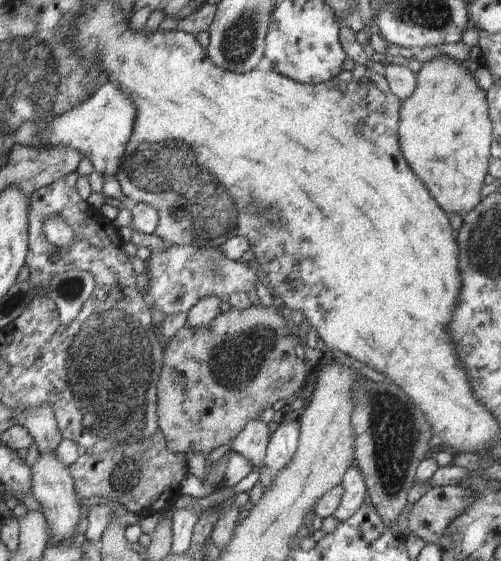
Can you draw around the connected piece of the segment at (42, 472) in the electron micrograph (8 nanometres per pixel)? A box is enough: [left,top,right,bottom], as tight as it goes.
[31,451,80,544]

